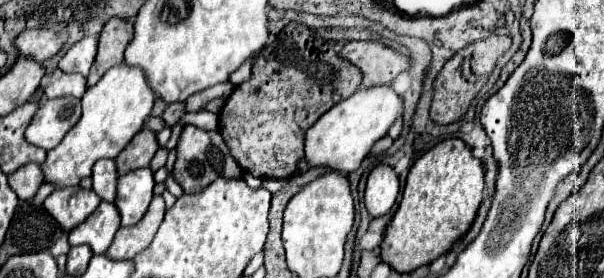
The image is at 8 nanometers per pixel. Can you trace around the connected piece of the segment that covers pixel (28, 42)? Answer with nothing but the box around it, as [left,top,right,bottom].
[16,28,62,62]

